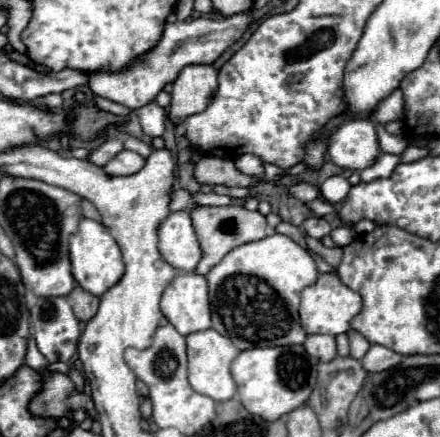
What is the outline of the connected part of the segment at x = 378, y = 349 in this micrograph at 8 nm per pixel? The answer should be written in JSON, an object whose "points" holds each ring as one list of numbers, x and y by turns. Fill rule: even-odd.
{"points":[[371,345,367,355,361,359,361,365,369,373,381,373,385,369,391,369,393,365,401,363,401,355,395,353,393,349,387,349,383,345]]}

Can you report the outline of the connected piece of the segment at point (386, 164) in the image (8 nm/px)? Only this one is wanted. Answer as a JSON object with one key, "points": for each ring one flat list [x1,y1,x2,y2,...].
{"points":[[381,153,375,161,375,165,367,167,361,171,361,179,363,181,377,181,377,179,385,179,385,177,391,177,393,169,399,165,399,155,387,155,387,153]]}

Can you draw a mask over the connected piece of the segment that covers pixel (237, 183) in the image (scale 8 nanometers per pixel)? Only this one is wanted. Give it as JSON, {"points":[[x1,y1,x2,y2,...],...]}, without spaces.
{"points":[[203,155,195,163,195,179,201,185,223,185,223,187,249,187,253,177,239,173,231,159,221,159,213,155]]}

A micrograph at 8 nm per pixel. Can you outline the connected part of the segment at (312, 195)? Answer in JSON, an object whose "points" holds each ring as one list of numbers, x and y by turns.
{"points":[[299,181,299,183,295,183,293,187,291,187,291,195,295,195,297,199,301,199,301,201,305,201,305,203,311,203,311,201,315,201,315,199,319,199,319,189,315,187,315,185,311,185,311,183,305,183,305,181]]}

